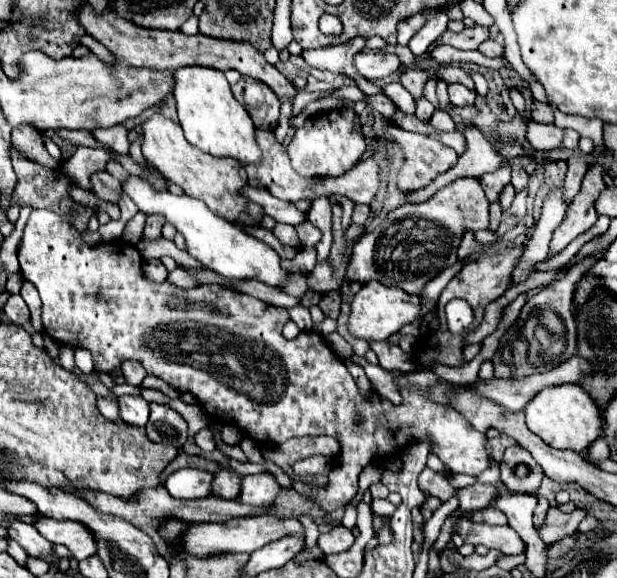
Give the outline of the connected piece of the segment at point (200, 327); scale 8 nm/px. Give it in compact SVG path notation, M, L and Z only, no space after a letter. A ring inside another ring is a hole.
M34 210L28 218L22 244L18 248L18 260L22 276L32 282L42 300L42 332L56 340L58 344L70 344L74 348L86 348L92 352L94 368L100 372L114 372L122 368L122 362L134 360L140 362L150 376L158 376L180 392L190 392L198 398L200 406L212 416L224 422L232 422L242 430L244 436L252 438L258 444L282 444L296 436L334 436L340 442L340 454L328 472L328 482L324 486L312 486L304 480L294 480L292 488L314 500L324 512L334 512L346 506L358 492L358 474L364 466L372 462L382 462L392 452L400 452L412 442L428 442L430 452L436 454L446 466L448 472L462 472L470 476L478 476L478 472L486 470L488 450L486 450L486 434L474 430L474 426L450 404L438 404L430 400L430 388L438 384L454 386L454 388L470 388L482 398L500 404L508 412L522 410L534 392L540 392L552 384L580 384L580 378L590 372L590 364L572 356L568 362L546 374L534 374L528 378L490 378L476 380L472 384L452 384L436 376L432 370L414 370L406 376L396 376L394 382L402 394L402 404L392 404L388 398L378 392L370 392L362 396L356 380L346 370L344 362L328 350L324 338L316 332L302 332L294 340L286 340L282 336L282 326L288 320L286 310L270 306L258 298L238 294L226 290L218 284L206 284L192 290L178 288L164 282L154 282L144 274L144 260L136 246L130 242L100 242L98 246L82 244L80 236L64 224L62 216L48 210ZM170 296L188 296L192 298L190 310L170 310L166 302ZM206 304L216 306L220 312L206 310Z

